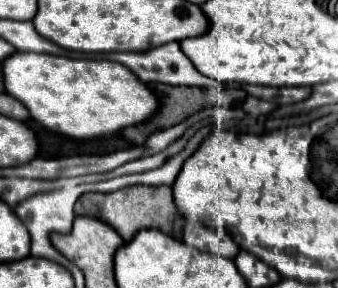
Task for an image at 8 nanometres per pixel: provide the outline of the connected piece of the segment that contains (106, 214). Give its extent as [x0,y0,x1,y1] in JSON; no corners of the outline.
[74,185,180,243]

